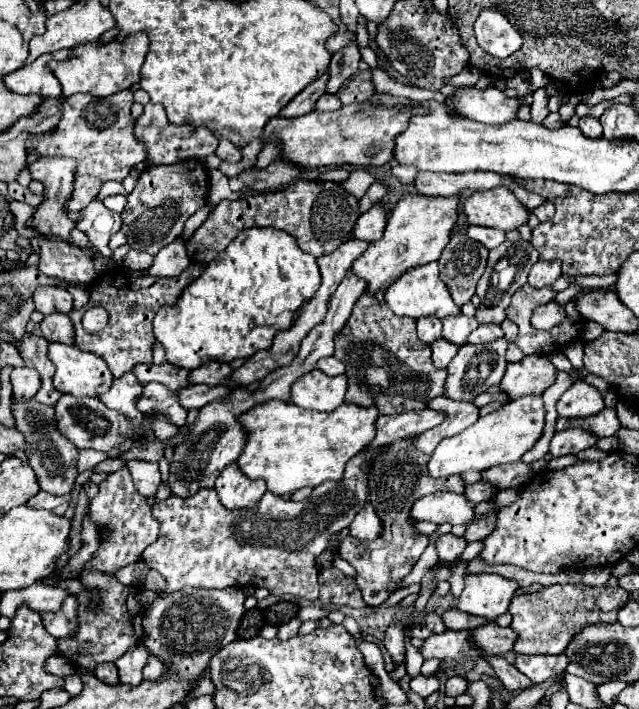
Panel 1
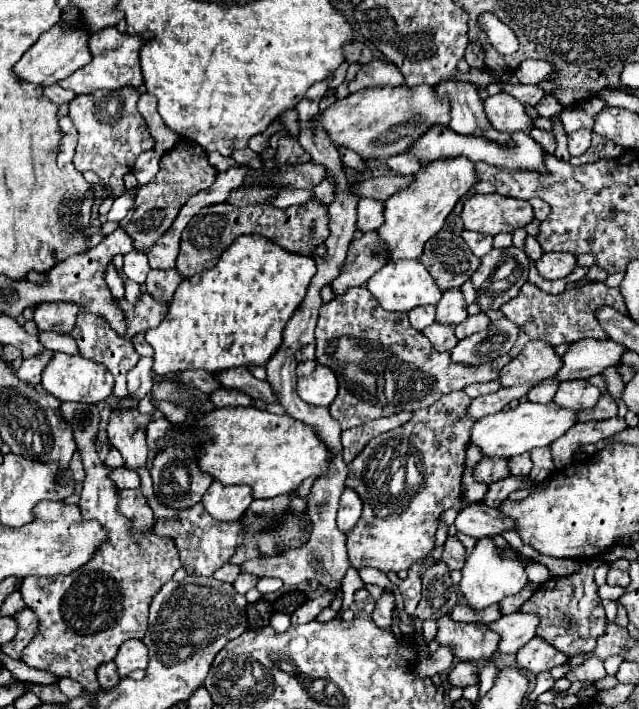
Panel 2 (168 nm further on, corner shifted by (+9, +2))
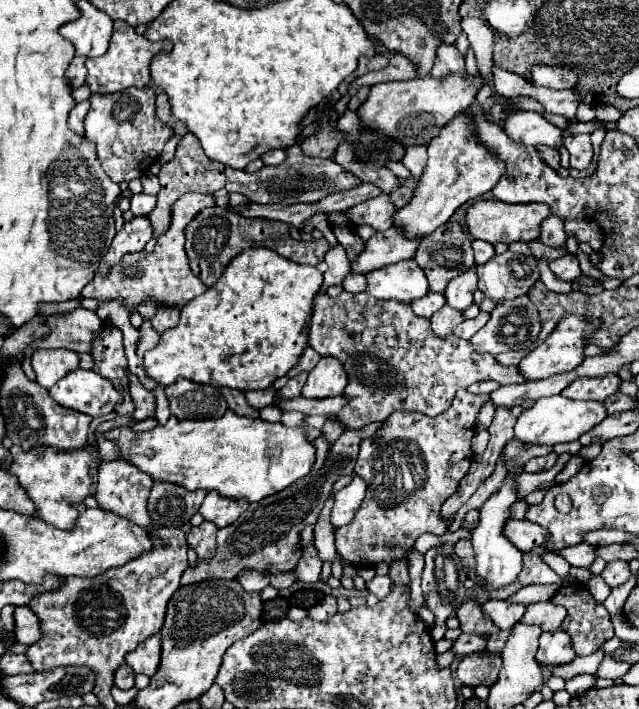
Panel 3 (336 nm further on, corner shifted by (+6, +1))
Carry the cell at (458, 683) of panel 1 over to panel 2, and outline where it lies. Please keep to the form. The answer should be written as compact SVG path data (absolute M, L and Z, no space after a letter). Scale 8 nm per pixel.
M458 663L448 673L448 683L452 687L468 687L478 683L478 669L474 663Z

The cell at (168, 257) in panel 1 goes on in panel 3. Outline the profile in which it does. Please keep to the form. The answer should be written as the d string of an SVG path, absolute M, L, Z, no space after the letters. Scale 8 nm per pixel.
M157 308L157 314L151 320L151 326L161 336L165 330L177 326L177 318L179 318L179 310L175 310L175 308Z

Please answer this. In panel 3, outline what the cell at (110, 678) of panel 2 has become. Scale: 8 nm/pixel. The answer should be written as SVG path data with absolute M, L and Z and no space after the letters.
M121 664L115 672L115 686L117 688L123 688L123 690L129 690L135 686L135 672L133 668L129 668L127 664Z

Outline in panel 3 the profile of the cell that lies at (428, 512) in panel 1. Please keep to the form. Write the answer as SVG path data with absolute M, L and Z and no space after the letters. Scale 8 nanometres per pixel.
M509 520L505 526L505 536L521 550L533 550L537 546L545 544L545 538L549 534L545 534L545 528L529 522L529 520Z

